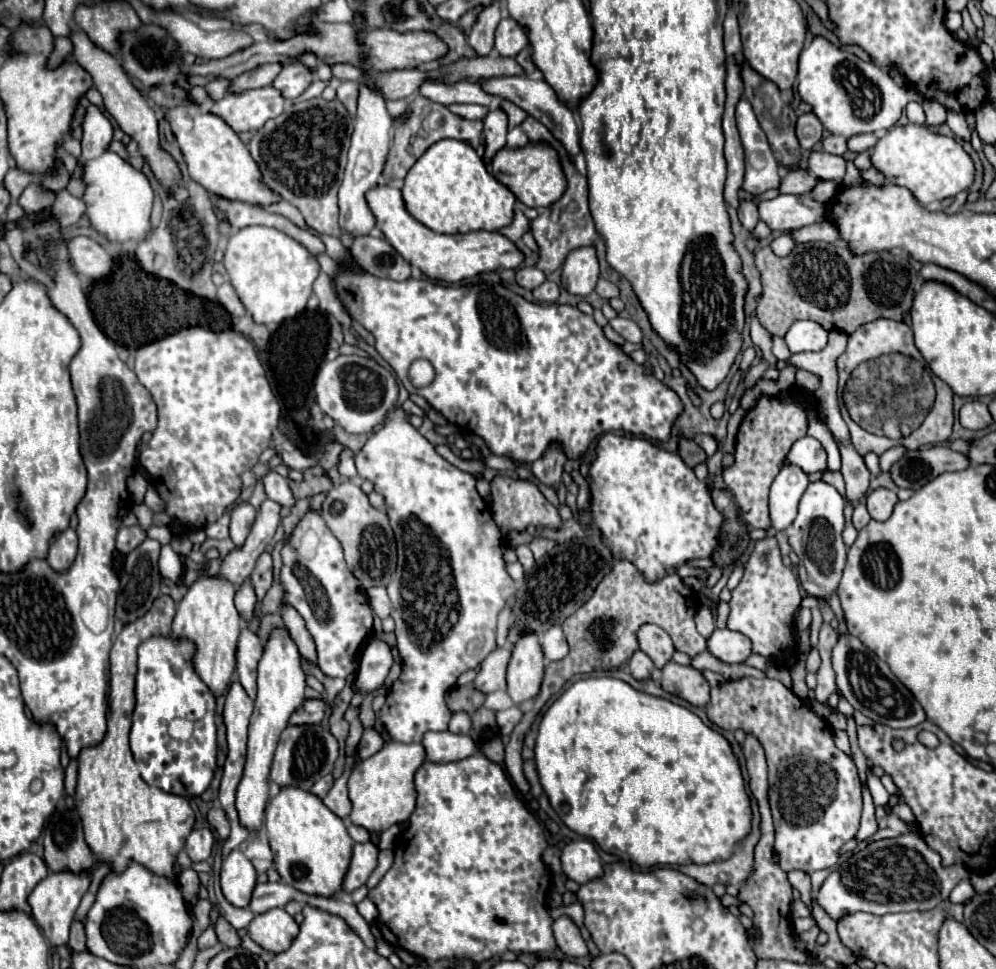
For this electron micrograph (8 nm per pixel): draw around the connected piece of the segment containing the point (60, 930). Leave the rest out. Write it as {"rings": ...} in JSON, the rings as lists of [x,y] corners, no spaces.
{"rings":[[[58,871],[58,873],[48,873],[46,879],[42,879],[32,895],[28,897],[28,903],[32,907],[32,917],[40,925],[44,937],[50,941],[52,947],[60,947],[68,943],[68,931],[72,917],[80,905],[80,899],[88,891],[92,881],[92,873],[82,871],[82,873],[72,873],[72,871]]]}

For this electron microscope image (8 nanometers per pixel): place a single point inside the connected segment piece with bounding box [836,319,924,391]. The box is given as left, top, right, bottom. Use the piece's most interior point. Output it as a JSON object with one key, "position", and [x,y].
{"position":[882,336]}

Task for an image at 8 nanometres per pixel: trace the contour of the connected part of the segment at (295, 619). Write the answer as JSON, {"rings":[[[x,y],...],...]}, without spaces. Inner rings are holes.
{"rings":[[[284,603],[284,607],[282,607],[282,621],[284,621],[292,641],[296,643],[300,655],[306,657],[310,663],[316,663],[316,647],[314,647],[314,641],[312,641],[310,633],[306,631],[306,623],[300,617],[300,613],[292,605]]]}

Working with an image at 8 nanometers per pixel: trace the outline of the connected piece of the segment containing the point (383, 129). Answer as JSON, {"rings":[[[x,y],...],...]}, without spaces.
{"rings":[[[360,85],[360,97],[358,97],[358,115],[356,115],[356,127],[352,133],[352,145],[348,151],[348,165],[344,173],[344,181],[340,185],[338,203],[340,203],[340,225],[352,235],[368,235],[376,219],[372,217],[368,203],[364,201],[364,193],[378,185],[378,177],[382,175],[386,155],[390,151],[390,135],[392,135],[392,117],[386,111],[386,101],[376,91]]]}

